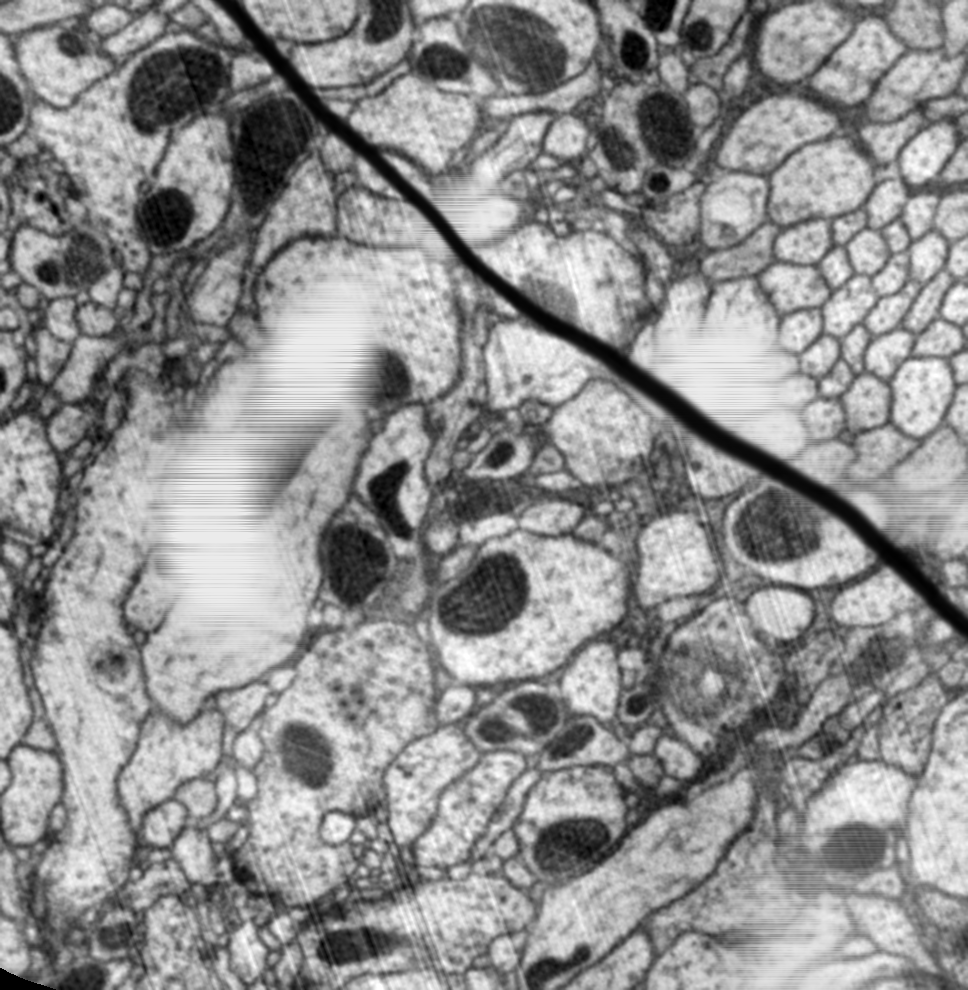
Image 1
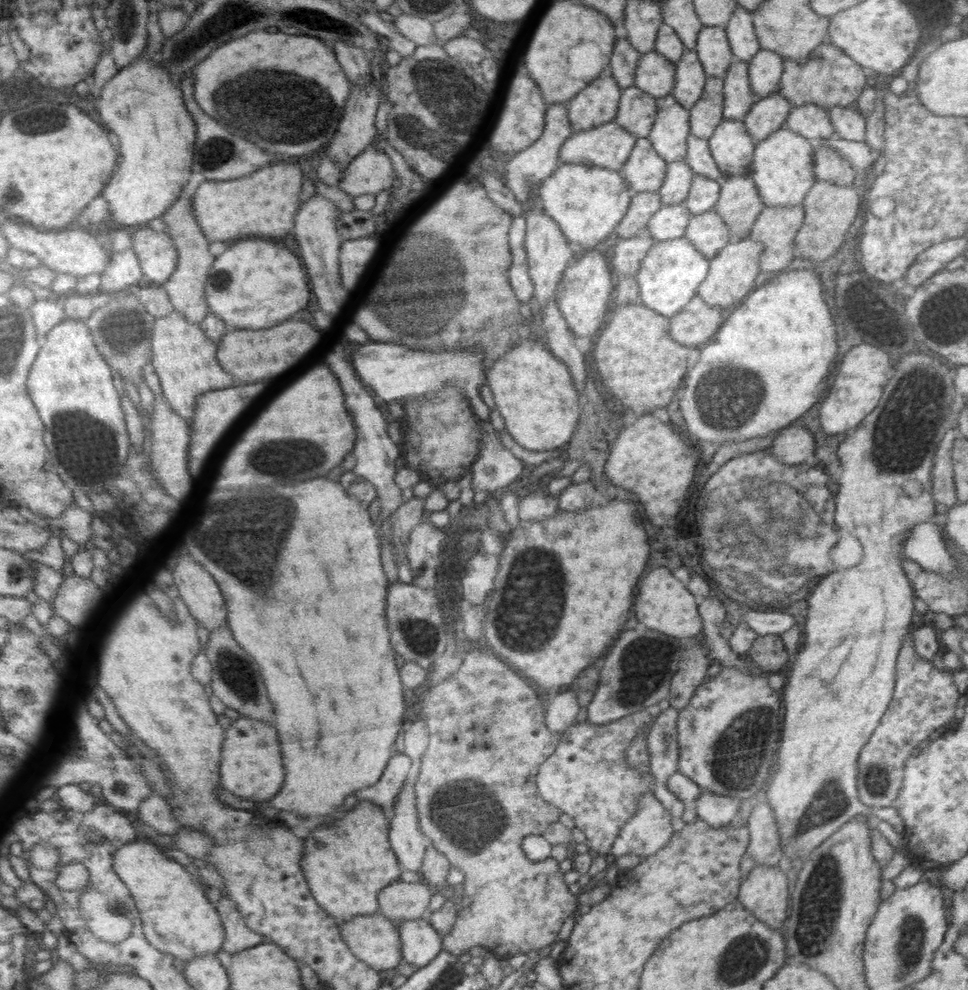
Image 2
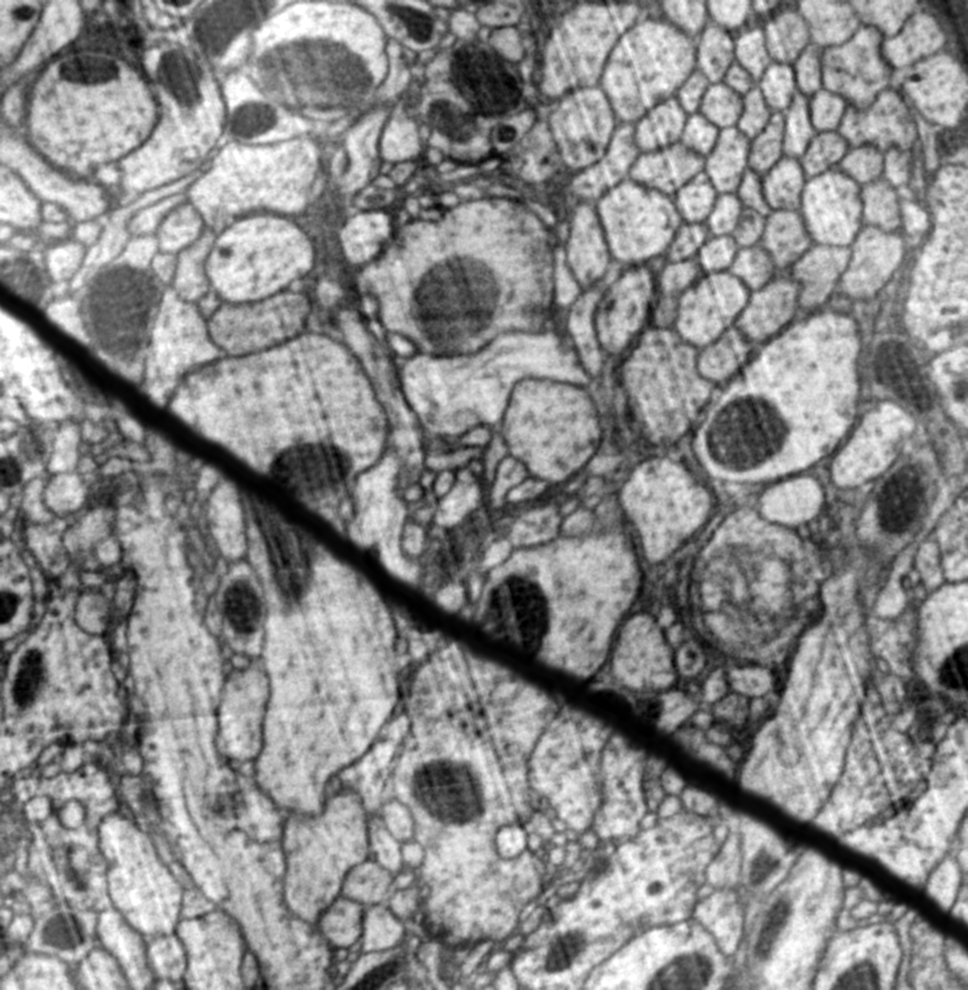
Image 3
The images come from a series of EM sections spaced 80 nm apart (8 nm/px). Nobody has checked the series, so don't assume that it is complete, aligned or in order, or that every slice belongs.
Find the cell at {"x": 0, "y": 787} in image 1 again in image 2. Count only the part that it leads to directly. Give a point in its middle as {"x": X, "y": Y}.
{"x": 206, "y": 973}

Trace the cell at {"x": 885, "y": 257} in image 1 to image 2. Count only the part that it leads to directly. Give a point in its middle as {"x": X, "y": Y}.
{"x": 656, "y": 76}

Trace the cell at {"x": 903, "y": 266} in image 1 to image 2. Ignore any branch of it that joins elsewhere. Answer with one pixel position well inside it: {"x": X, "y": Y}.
{"x": 691, "y": 79}

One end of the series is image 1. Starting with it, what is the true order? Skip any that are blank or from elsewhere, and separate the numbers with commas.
1, 3, 2

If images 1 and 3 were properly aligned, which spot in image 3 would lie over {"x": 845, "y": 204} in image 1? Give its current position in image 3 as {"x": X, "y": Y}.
{"x": 681, "y": 69}

